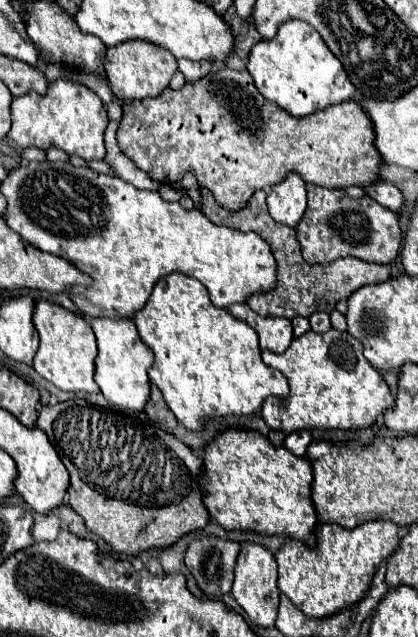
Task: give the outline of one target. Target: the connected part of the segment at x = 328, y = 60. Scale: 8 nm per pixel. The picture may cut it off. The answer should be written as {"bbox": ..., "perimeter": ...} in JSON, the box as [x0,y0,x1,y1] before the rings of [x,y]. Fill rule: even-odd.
{"bbox":[248,20,356,116],"perimeter":[[[288,20],[270,40],[260,40],[248,56],[248,72],[260,94],[292,116],[308,116],[326,106],[350,100],[356,94],[340,60],[328,50],[320,34],[302,20]]]}

